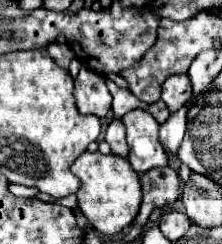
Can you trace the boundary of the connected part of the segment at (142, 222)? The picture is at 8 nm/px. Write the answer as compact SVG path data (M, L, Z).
M165 165L165 169L149 169L149 173L141 173L139 177L141 187L145 189L145 197L139 215L133 219L131 227L145 227L155 207L171 207L181 193L181 179L169 165Z

